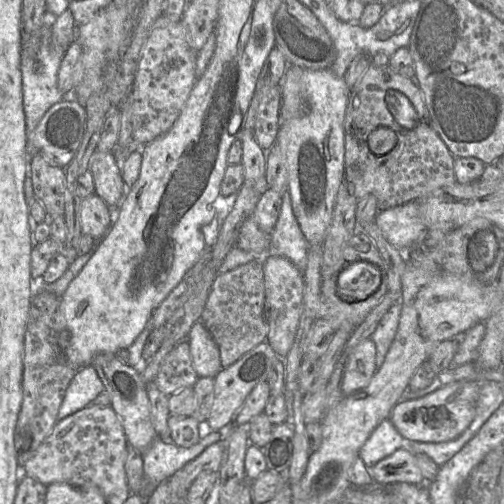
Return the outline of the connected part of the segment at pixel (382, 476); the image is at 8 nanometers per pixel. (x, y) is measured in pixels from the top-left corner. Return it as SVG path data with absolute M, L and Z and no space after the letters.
M406 448L394 451L369 468L373 482L381 486L393 483L423 485L426 481L417 465L415 455Z

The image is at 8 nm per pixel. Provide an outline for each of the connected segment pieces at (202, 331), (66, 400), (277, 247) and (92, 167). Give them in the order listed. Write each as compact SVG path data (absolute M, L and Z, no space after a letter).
M200 321L196 322L186 338L190 346L192 365L199 377L213 377L222 369L219 348Z
M92 365L82 367L66 389L57 420L60 421L87 407L104 390L104 385L96 369Z
M287 189L282 194L282 206L278 221L271 233L268 255L283 256L304 272L308 263L309 244L293 213L291 197Z
M96 149L89 162L89 170L95 184L94 193L110 208L119 208L128 190L123 182L121 165L117 163L113 152Z

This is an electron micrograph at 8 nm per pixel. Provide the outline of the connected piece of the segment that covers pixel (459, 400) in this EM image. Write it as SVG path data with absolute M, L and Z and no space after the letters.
M453 381L421 398L399 401L393 407L389 419L405 439L424 443L454 440L473 421L480 389L481 383L477 381Z

